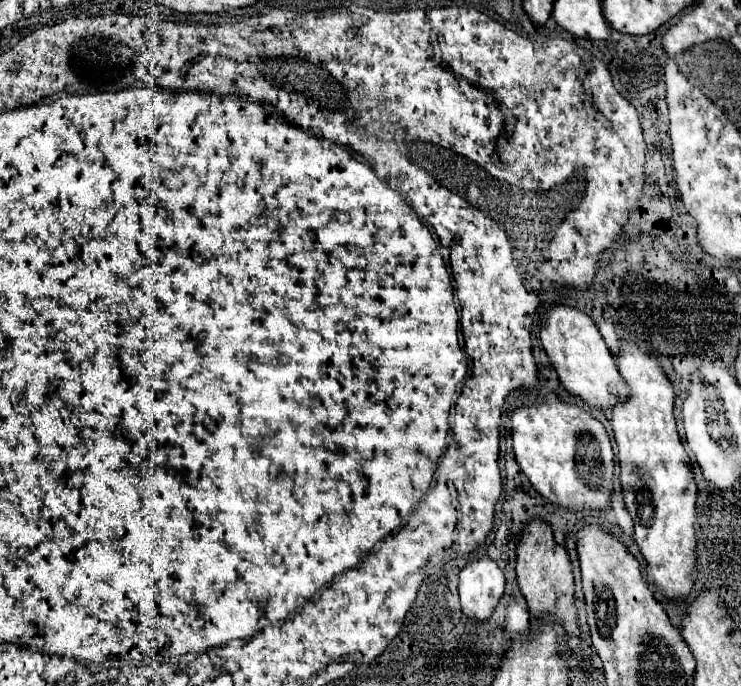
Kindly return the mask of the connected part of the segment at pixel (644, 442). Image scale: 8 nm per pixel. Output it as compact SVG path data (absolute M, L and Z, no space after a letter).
M624 342L616 354L618 368L622 378L630 388L630 396L620 400L616 406L608 410L610 426L614 432L614 440L618 444L618 464L620 464L620 484L622 490L634 492L634 498L624 498L626 508L634 520L634 540L648 562L648 574L654 584L664 592L668 598L688 596L694 586L694 546L696 546L696 486L690 458L680 442L676 420L674 420L674 386L664 372L660 360L648 352L644 352L634 342Z

